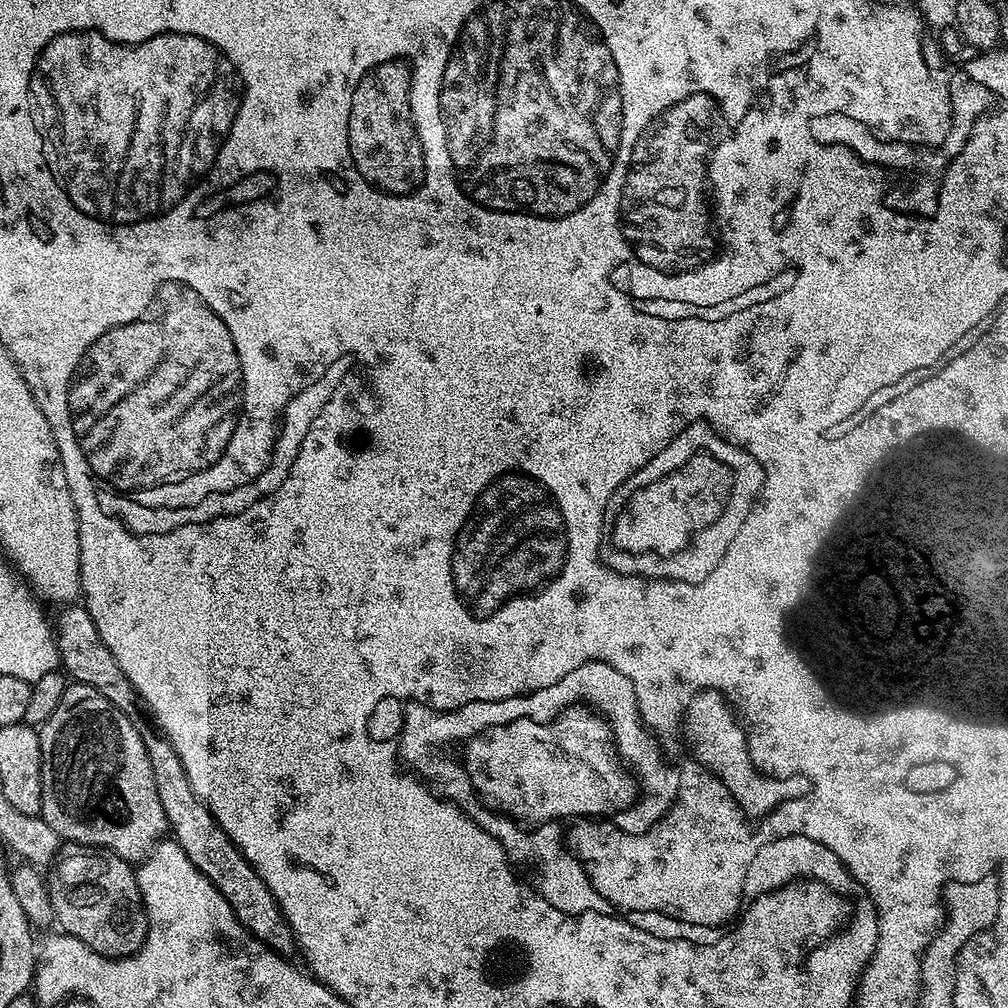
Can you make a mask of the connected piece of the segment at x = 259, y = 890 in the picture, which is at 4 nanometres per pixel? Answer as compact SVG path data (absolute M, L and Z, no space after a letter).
M68 606L61 612L64 613L54 620L56 649L60 655L59 667L75 683L94 686L94 690L98 690L98 694L102 694L102 698L111 702L119 712L131 716L134 730L138 730L138 738L142 738L142 746L146 746L146 758L150 758L150 770L154 770L158 802L162 802L162 810L166 814L168 827L176 844L186 850L186 858L194 862L199 872L210 878L222 898L230 902L236 917L256 939L280 954L288 954L291 948L293 951L292 927L284 921L278 902L270 894L266 882L258 878L250 862L246 862L236 844L224 833L222 826L218 826L208 807L194 794L174 746L170 746L164 733L143 711L136 712L136 687L132 685L130 678L126 678L126 674L122 674L122 666L118 666L114 654L110 654L110 646L102 642L102 634L98 634L98 626L94 626L88 611L83 606Z

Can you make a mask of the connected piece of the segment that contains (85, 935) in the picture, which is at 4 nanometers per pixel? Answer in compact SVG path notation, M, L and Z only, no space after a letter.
M72 850L69 856L61 855L51 865L46 883L49 904L55 923L61 924L69 936L78 938L90 950L111 960L121 960L124 956L133 956L141 946L148 933L148 916L144 912L144 902L140 899L140 887L136 881L133 865L118 858L107 850Z

